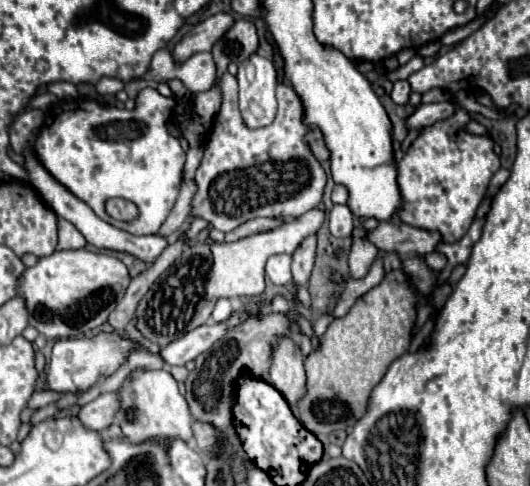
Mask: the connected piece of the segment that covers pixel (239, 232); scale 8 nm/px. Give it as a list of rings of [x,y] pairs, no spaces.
[[[254,218],[250,222],[244,222],[242,226],[238,226],[236,230],[228,232],[224,236],[226,242],[236,242],[240,238],[246,238],[246,236],[252,236],[252,234],[258,234],[258,232],[266,232],[266,230],[272,230],[276,226],[280,226],[282,222],[280,220],[272,220],[272,218]]]

